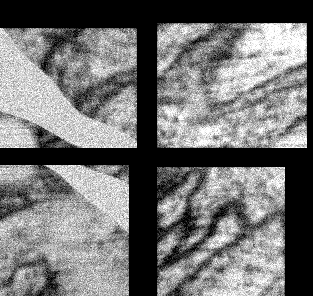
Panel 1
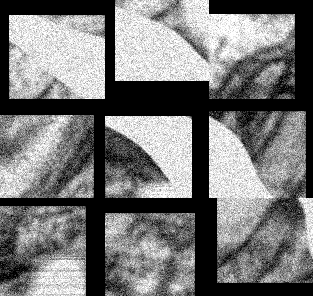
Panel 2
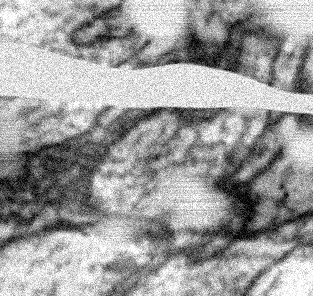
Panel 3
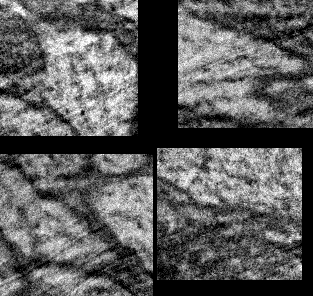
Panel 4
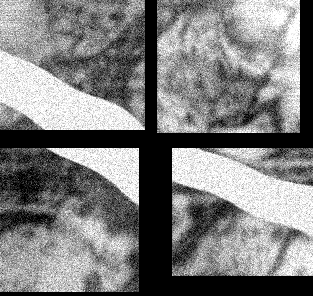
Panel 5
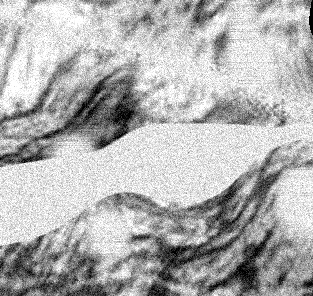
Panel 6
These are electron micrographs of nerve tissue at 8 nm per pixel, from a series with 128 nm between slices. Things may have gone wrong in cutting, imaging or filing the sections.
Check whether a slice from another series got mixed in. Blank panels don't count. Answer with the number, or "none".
none

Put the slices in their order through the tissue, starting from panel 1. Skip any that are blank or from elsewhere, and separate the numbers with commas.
1, 6, 2, 3, 5, 4

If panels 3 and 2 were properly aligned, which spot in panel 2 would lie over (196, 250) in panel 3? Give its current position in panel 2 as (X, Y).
(175, 267)

